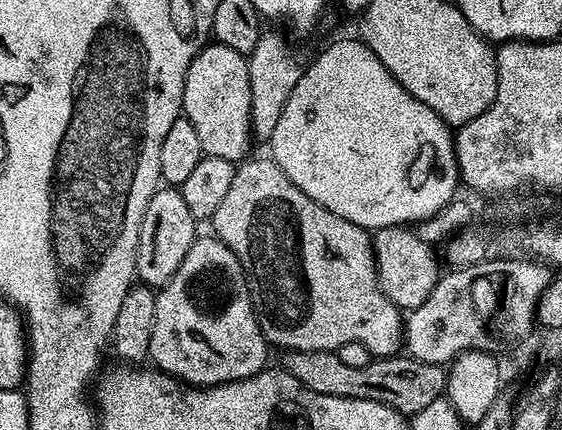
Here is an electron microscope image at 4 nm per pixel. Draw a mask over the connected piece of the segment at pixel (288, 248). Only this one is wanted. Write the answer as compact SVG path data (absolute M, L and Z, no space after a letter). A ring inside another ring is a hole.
M270 157L248 158L235 169L233 186L209 221L215 238L243 261L243 272L251 290L251 304L261 333L272 348L283 351L333 351L341 345L360 343L373 357L391 357L405 343L404 312L379 287L375 268L375 244L364 229L329 213L313 201Z

